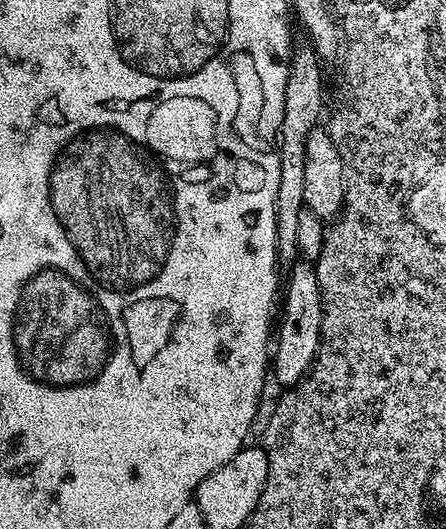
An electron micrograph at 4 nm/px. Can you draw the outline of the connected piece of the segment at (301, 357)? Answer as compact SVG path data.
M297 259L287 269L288 285L282 288L282 308L284 313L278 316L278 331L274 336L274 355L270 360L270 372L283 386L295 386L307 377L316 351L320 345L320 327L322 326L322 294L318 286L316 269L307 260Z

